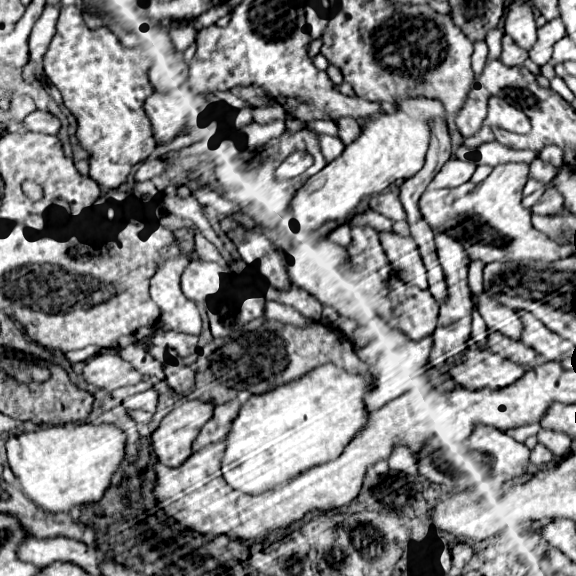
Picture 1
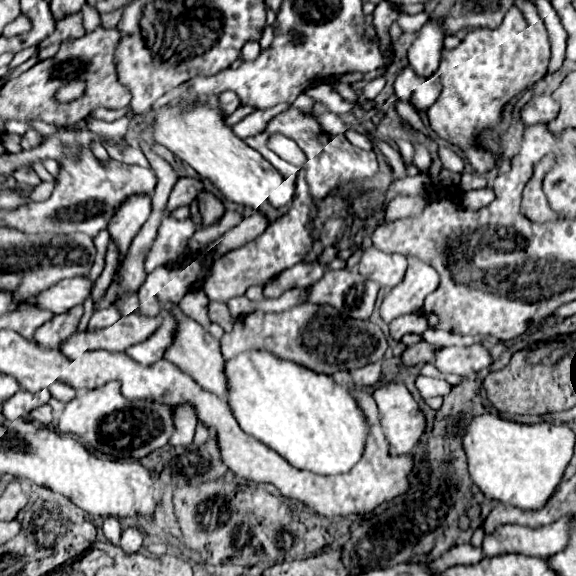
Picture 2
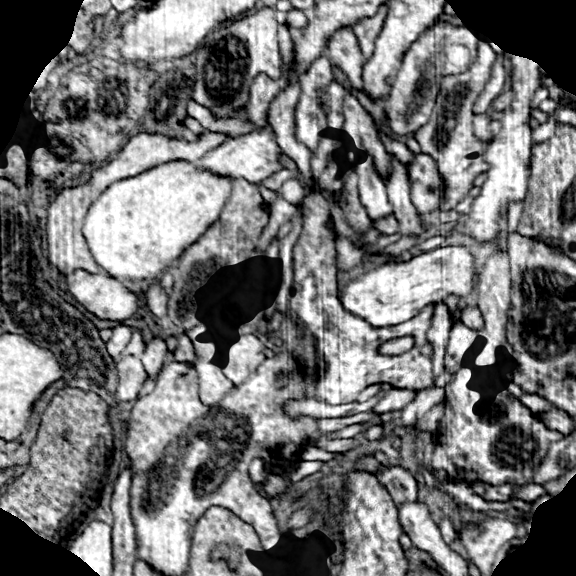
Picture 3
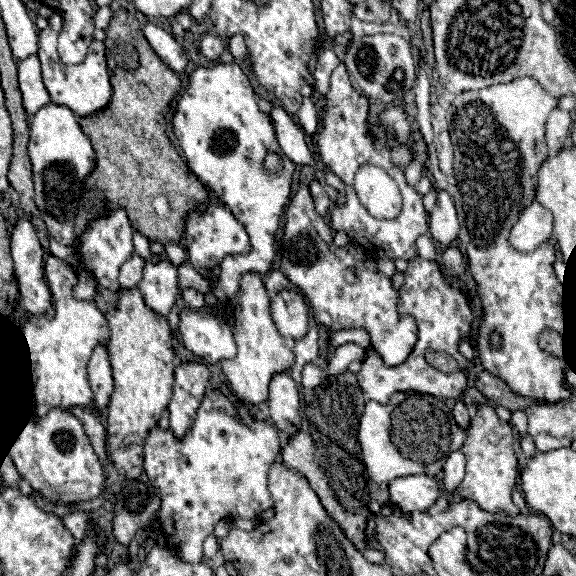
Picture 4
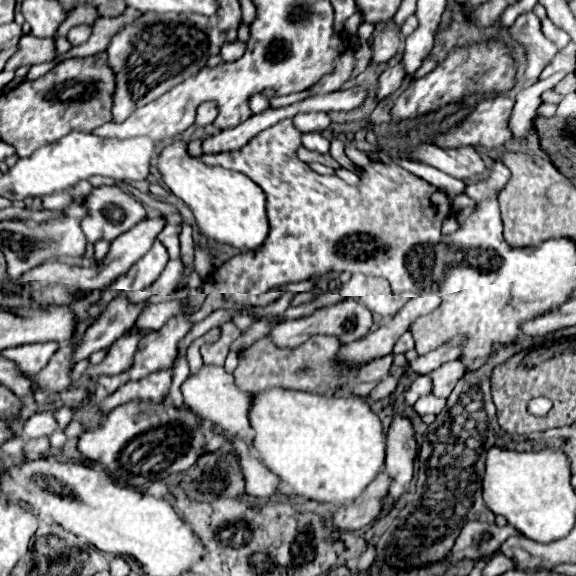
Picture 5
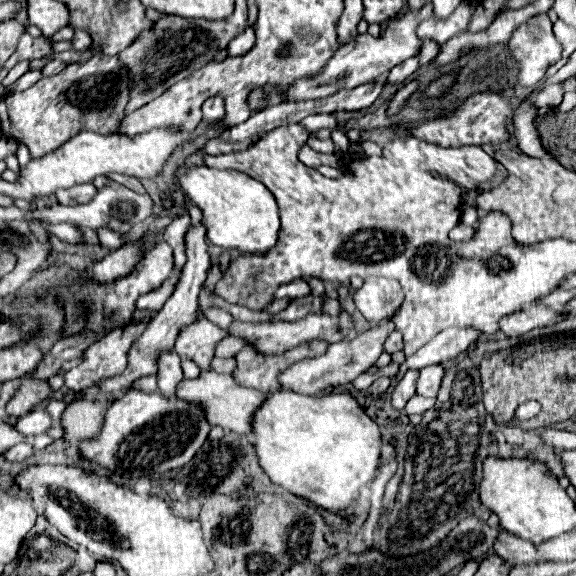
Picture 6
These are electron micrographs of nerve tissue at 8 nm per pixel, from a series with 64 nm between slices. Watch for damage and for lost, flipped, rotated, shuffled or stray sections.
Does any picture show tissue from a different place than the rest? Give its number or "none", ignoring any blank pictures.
4

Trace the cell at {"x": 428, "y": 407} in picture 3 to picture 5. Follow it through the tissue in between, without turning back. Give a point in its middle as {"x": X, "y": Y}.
{"x": 305, "y": 122}

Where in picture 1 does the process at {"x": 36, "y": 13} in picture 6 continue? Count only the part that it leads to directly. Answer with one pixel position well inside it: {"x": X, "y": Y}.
{"x": 519, "y": 24}

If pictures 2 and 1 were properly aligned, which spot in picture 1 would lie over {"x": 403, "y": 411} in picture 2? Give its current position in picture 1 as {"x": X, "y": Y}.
{"x": 176, "y": 427}

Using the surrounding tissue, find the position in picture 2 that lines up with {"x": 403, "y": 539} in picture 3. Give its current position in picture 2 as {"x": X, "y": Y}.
{"x": 451, "y": 52}

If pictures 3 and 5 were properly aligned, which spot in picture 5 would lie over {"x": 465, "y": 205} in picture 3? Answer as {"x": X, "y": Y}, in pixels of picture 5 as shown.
{"x": 115, "y": 180}

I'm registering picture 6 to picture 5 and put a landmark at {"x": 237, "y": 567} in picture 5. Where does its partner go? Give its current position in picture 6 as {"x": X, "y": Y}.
{"x": 227, "y": 567}

